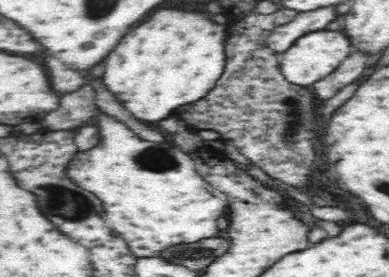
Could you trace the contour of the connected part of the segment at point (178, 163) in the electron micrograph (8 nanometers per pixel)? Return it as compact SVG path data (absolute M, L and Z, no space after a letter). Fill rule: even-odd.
M107 114L96 116L96 126L100 130L100 142L88 152L76 152L76 160L72 160L72 180L80 188L96 194L102 200L106 212L104 220L108 228L124 238L138 258L158 256L172 244L198 242L202 238L212 238L218 234L216 224L228 208L228 198L198 174L188 153L184 154L177 146L140 140L138 134L123 122L118 122Z

